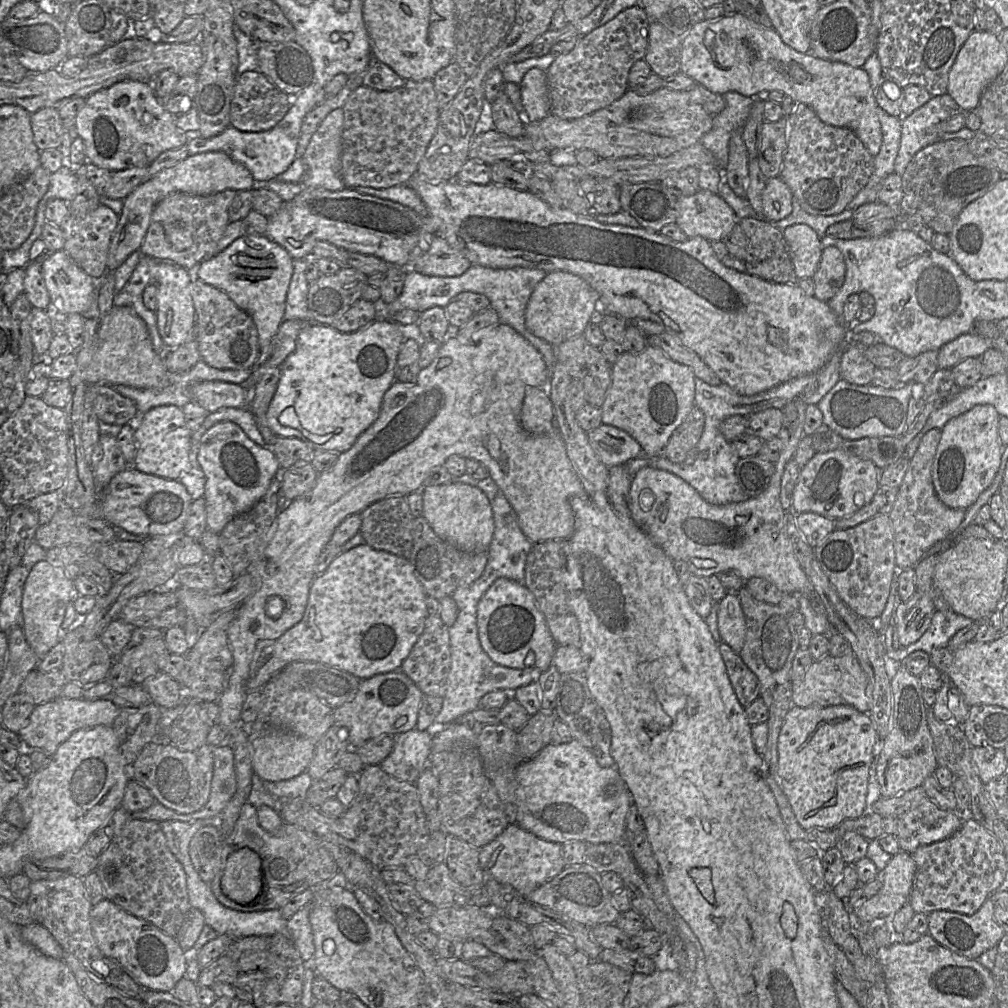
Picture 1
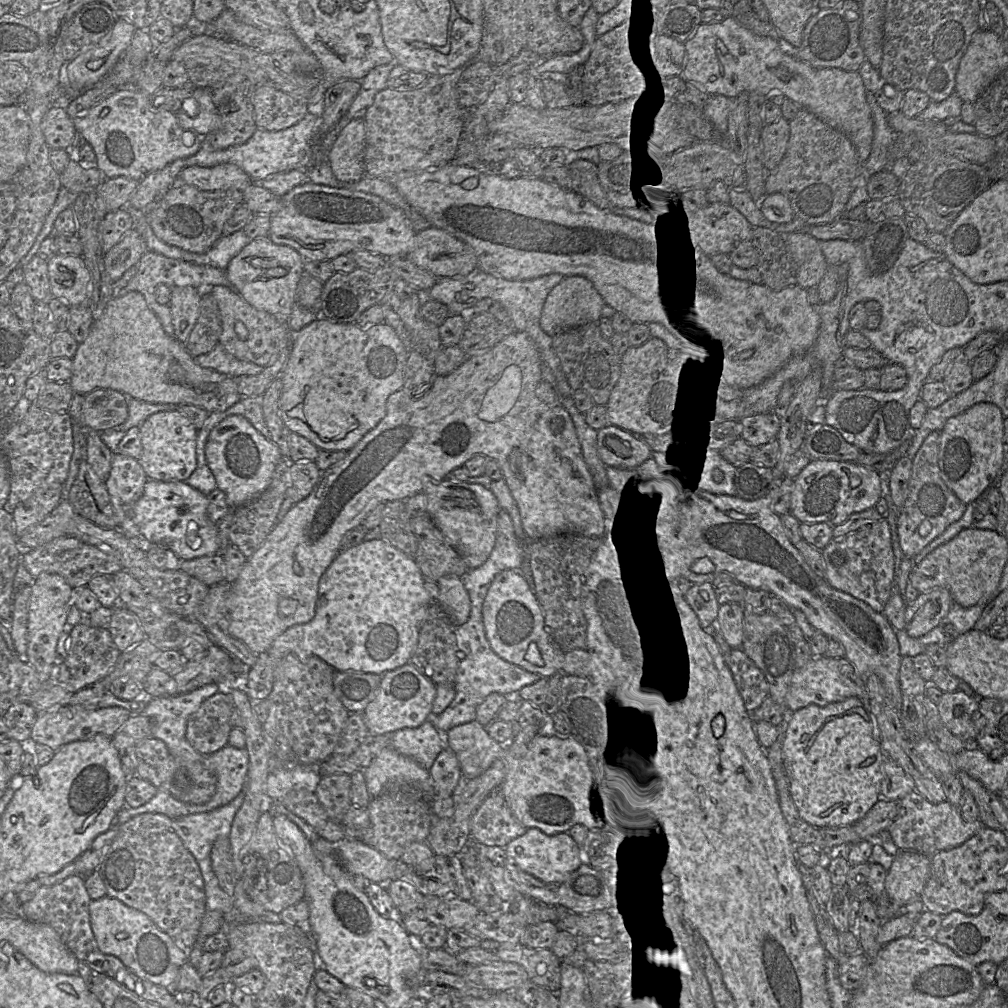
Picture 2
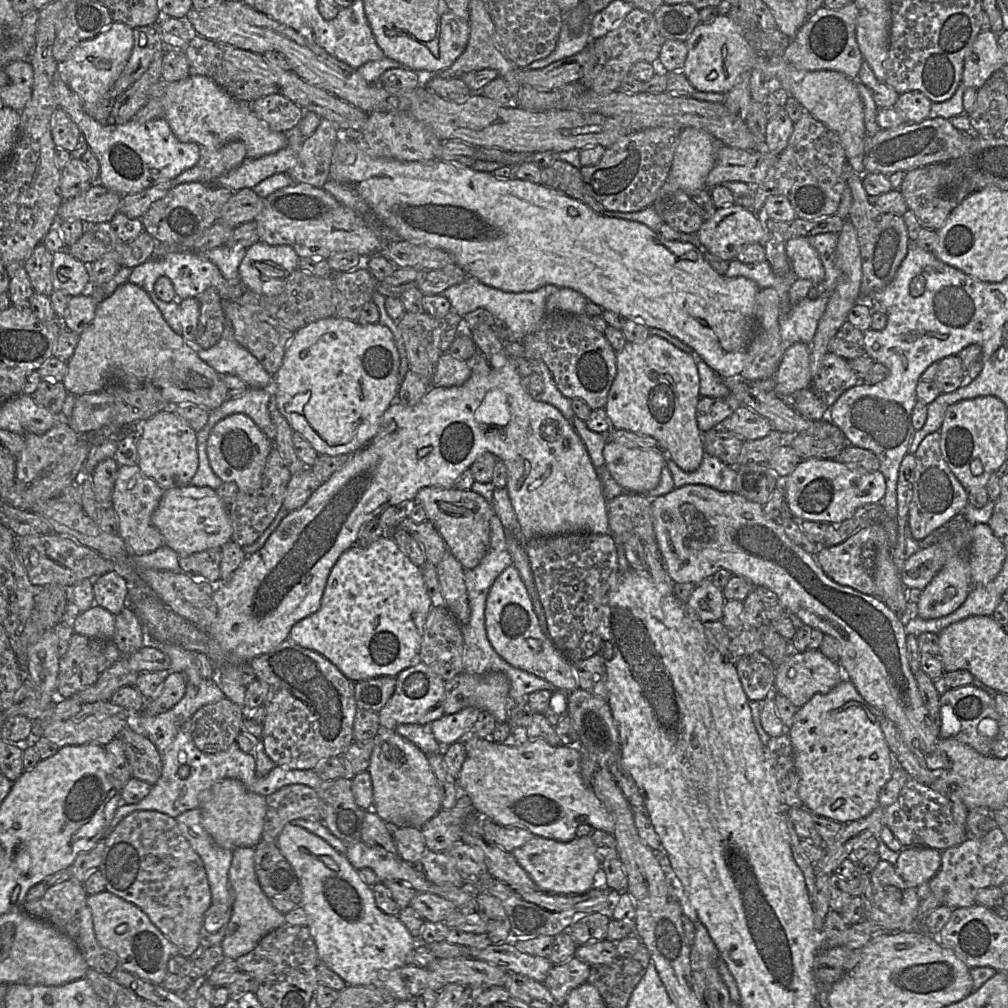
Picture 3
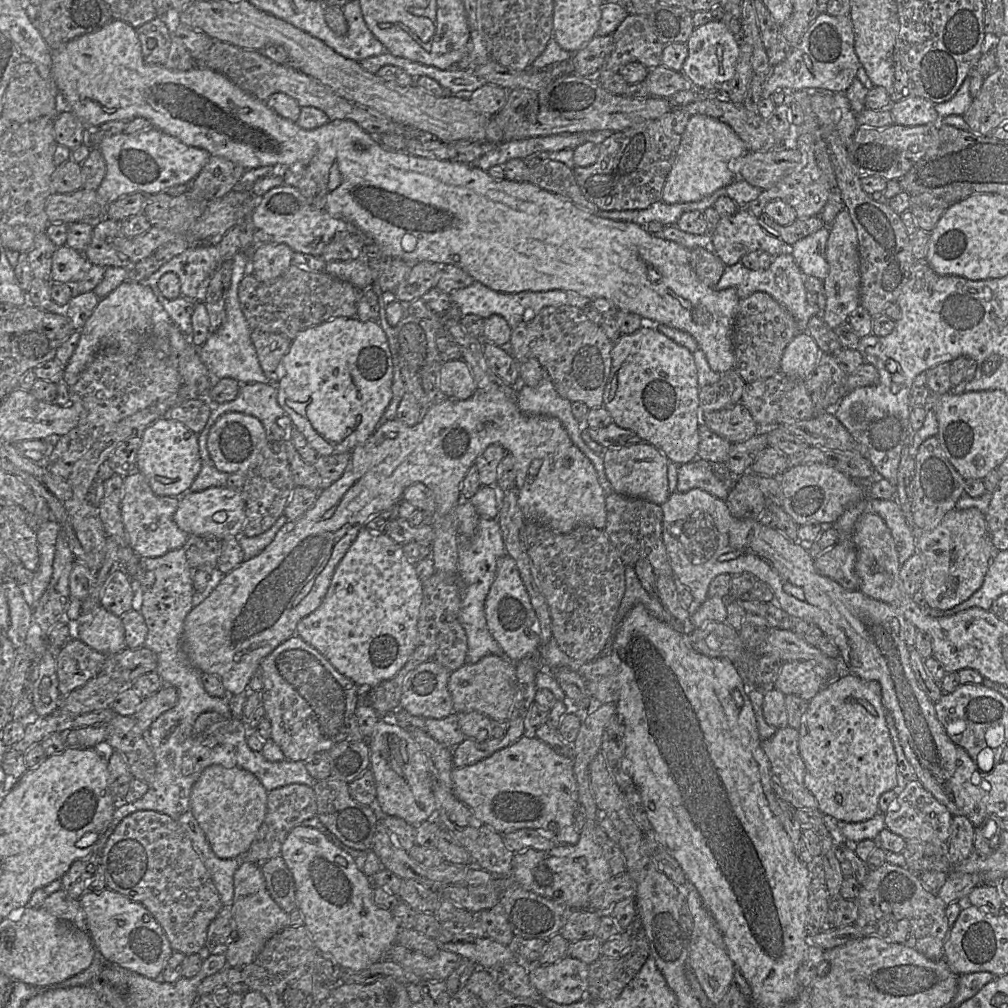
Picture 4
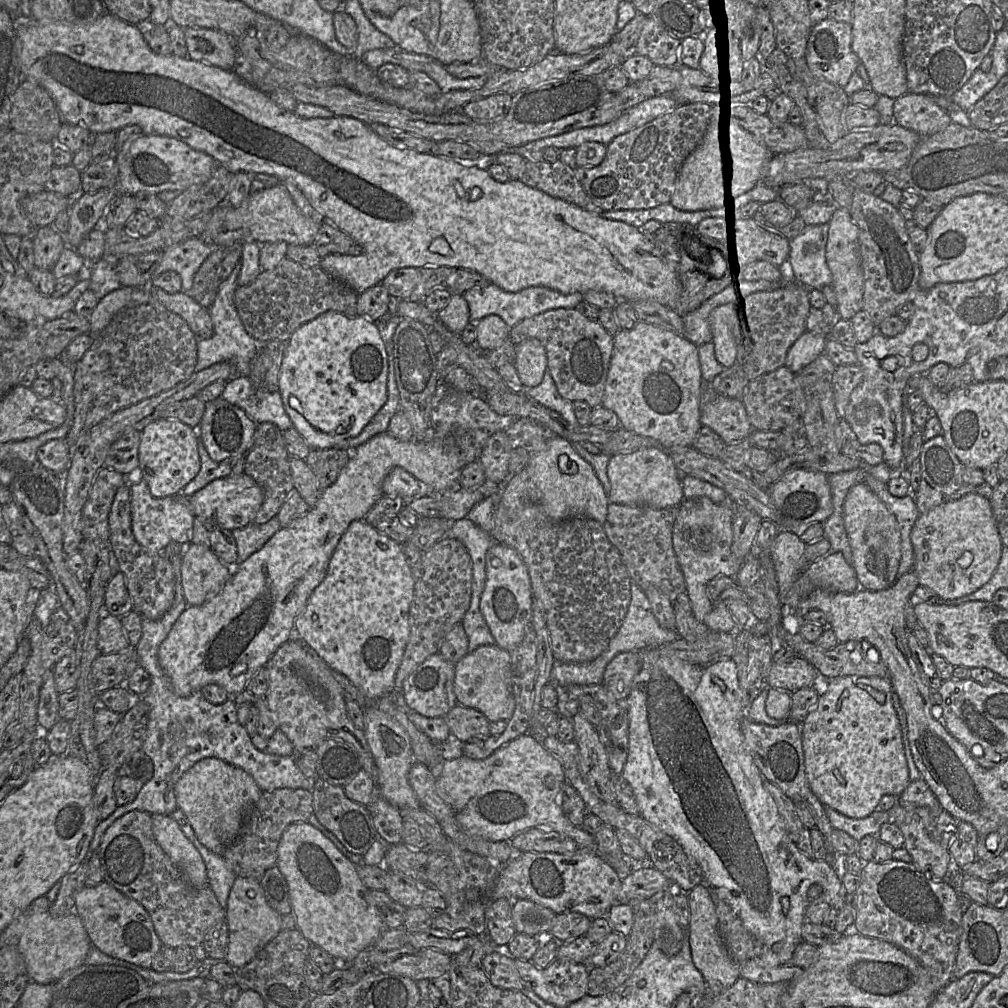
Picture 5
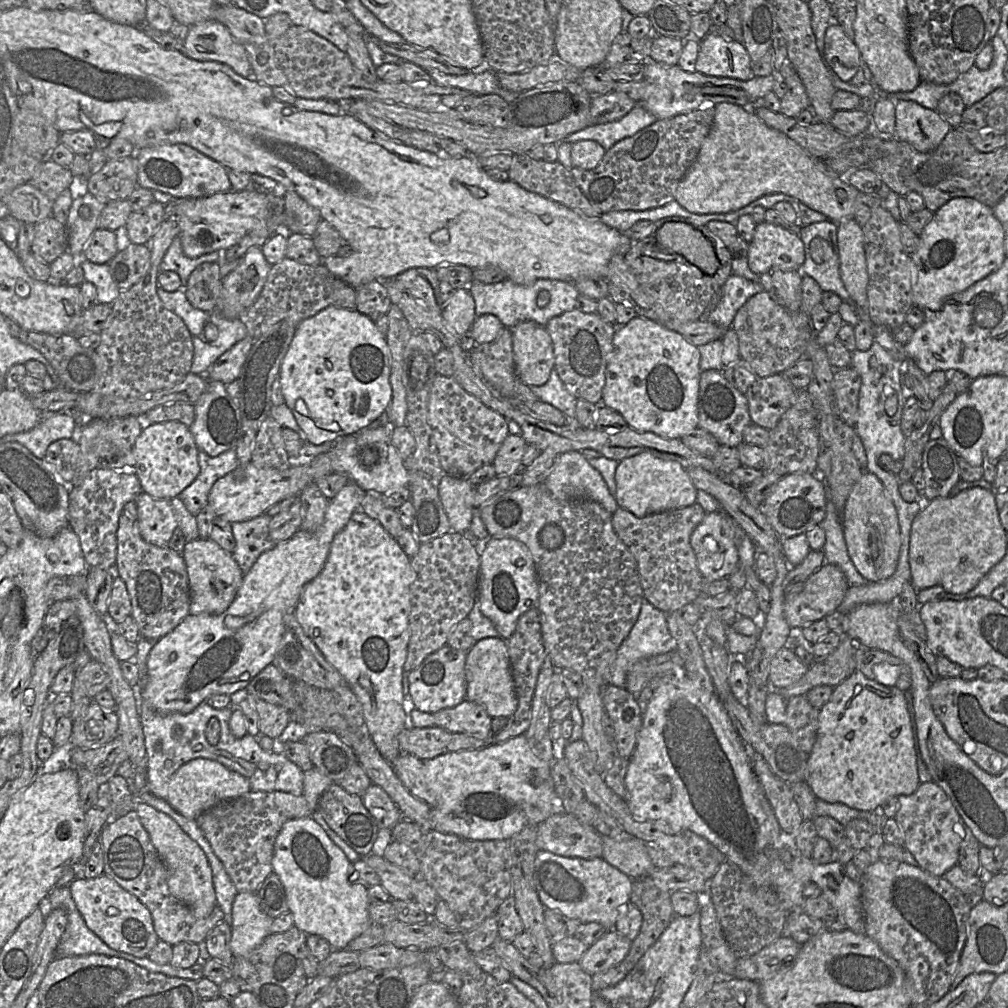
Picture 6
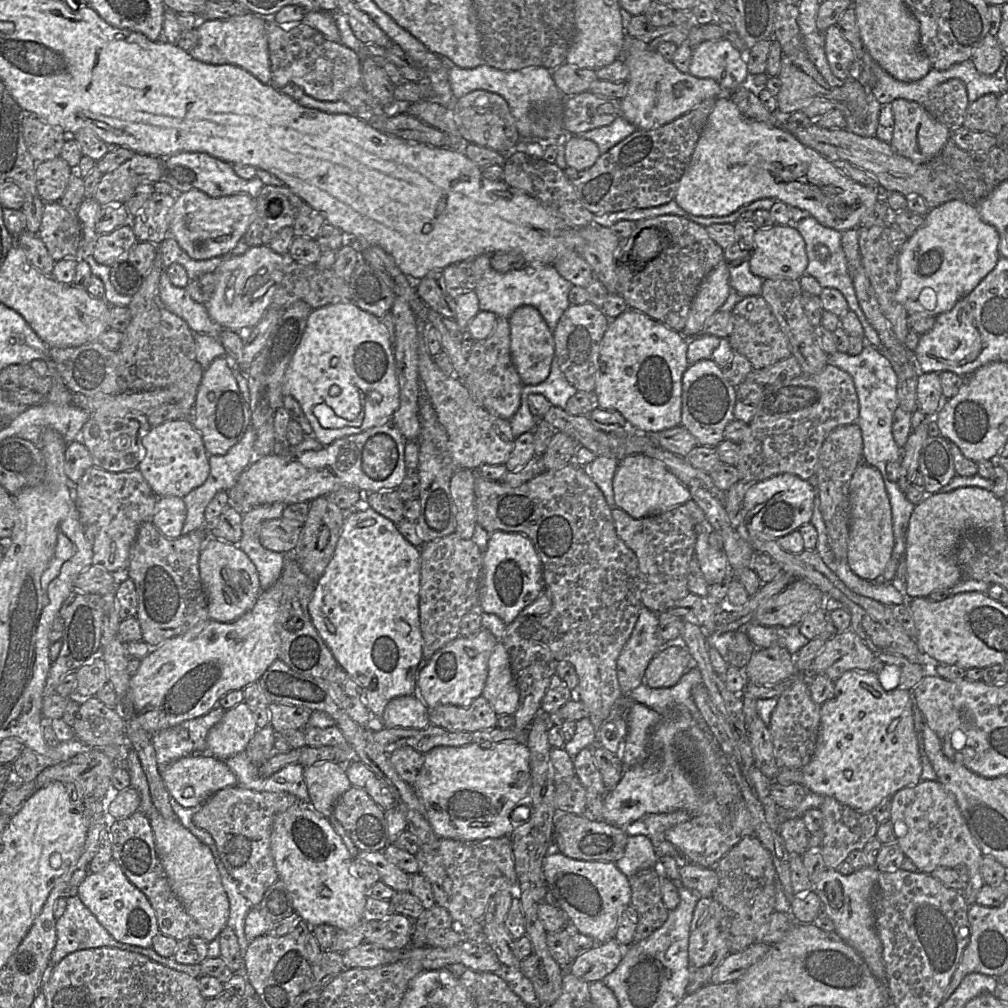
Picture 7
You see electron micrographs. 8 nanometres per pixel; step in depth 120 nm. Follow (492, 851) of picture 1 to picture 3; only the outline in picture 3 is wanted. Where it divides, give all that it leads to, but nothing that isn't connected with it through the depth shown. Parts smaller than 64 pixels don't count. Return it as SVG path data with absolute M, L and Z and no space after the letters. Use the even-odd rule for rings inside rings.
M590 835L562 842L534 836L526 844L511 852L519 865L529 874L538 888L546 893L583 894L600 879L601 863Z

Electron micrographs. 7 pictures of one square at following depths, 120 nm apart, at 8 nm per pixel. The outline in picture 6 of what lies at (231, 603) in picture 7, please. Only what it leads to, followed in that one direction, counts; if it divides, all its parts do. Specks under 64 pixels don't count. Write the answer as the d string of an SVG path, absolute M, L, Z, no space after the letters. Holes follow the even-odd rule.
M207 538L187 542L182 556L186 564L190 588L190 614L223 613L233 602L244 577L232 554Z

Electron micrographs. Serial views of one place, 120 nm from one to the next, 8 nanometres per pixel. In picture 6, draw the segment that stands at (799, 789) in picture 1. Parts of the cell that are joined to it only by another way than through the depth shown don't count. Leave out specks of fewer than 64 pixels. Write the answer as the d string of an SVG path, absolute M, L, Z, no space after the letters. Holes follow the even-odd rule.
M860 671L853 672L848 678L833 687L829 700L819 709L816 740L807 758L805 782L819 800L827 803L840 803L849 808L867 812L879 811L882 803L889 798L897 798L900 795L911 795L914 793L920 785L920 780L917 768L915 739L913 737L905 693L894 686L890 687L869 679Z

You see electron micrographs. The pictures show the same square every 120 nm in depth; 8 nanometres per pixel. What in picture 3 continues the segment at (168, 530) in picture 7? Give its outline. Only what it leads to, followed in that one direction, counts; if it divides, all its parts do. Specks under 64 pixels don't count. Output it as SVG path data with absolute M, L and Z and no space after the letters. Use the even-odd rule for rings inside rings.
M120 466L112 493L112 507L119 519L119 535L132 555L143 555L165 545L160 531L152 524L151 516L164 490L140 470L139 466Z

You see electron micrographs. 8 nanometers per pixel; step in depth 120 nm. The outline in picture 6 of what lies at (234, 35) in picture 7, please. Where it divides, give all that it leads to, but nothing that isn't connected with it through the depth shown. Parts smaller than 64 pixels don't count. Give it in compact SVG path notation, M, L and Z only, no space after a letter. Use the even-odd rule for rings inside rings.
M208 20L190 26L183 53L197 61L226 64L242 77L254 79L253 68L244 46L219 21Z

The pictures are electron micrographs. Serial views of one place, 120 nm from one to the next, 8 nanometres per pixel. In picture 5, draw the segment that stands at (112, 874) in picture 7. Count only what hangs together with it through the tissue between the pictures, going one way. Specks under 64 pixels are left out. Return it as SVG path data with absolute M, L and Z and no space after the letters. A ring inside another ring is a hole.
M102 881L95 887L84 886L75 895L75 912L80 917L91 945L104 954L145 969L151 969L162 943L147 910L136 900Z

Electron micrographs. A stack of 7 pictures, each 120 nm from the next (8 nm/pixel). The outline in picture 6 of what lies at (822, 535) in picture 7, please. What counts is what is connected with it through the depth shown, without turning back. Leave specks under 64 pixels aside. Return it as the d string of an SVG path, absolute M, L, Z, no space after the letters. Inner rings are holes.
M831 500L827 501L825 517L819 526L825 533L825 544L822 549L825 563L836 565L843 572L849 586L874 583L867 581L851 561L844 539L841 514Z

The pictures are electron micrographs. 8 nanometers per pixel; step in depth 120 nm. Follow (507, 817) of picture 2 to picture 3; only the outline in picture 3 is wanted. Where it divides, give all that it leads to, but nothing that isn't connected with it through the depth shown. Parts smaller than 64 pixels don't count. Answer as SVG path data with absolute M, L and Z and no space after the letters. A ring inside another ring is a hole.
M482 818L481 825L486 840L508 852L526 844L535 836L526 828L503 826L488 818Z

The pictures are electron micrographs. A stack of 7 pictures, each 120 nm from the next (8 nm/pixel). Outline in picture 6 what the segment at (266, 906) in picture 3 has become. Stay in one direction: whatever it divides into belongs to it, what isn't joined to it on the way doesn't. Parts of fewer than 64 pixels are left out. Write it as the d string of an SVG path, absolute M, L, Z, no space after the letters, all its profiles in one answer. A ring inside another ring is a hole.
M238 892L232 904L230 949L234 956L249 954L271 934L274 919L265 914L253 892Z

